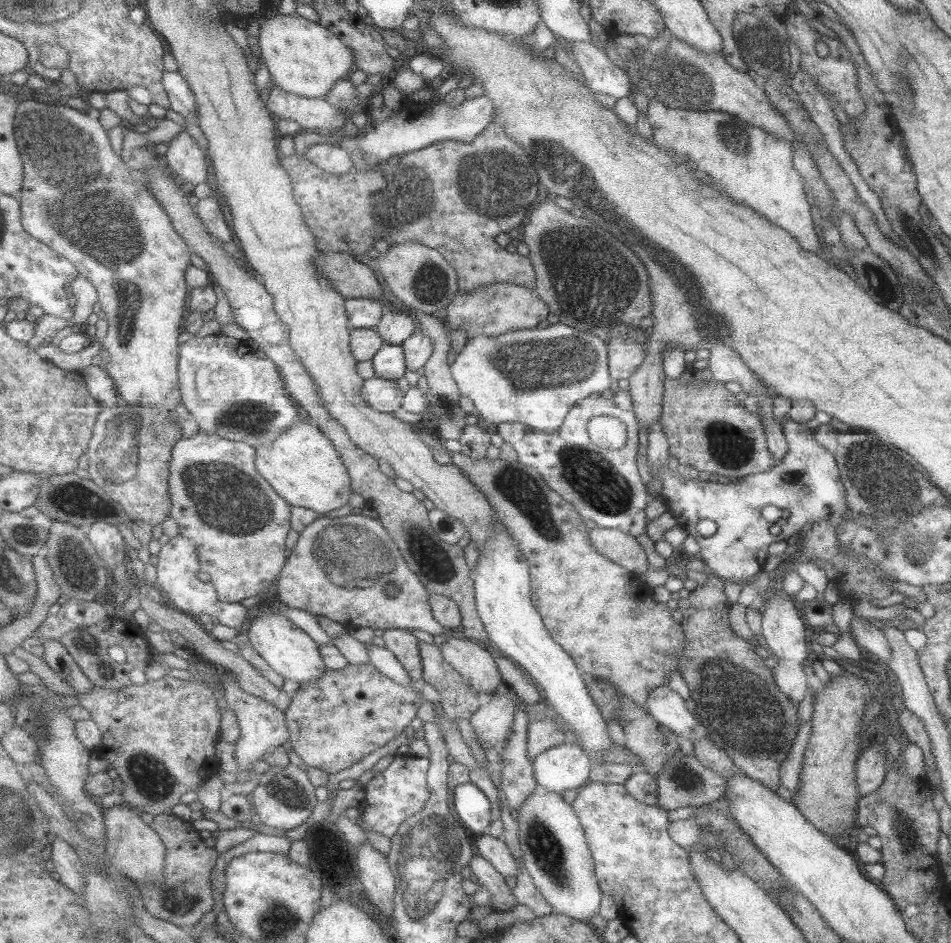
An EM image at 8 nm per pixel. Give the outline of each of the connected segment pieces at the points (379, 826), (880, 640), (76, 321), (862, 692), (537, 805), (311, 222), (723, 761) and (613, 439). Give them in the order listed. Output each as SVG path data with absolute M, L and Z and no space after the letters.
M411 754L405 758L396 755L389 766L374 775L365 786L366 798L360 807L361 815L357 824L367 831L377 831L393 838L399 828L415 814L422 812L431 798L428 786L428 772L431 766L430 757L415 757Z
M851 614L849 623L850 632L853 634L855 643L865 648L867 655L881 663L887 664L890 660L891 651L887 645L887 639L883 637L883 631L876 628L871 620L856 614Z
M79 274L70 285L72 298L75 307L75 316L71 318L70 324L75 328L82 328L89 320L89 314L93 314L95 310L95 302L100 302L98 289L85 276Z
M854 674L831 675L829 683L813 692L813 714L809 718L811 734L802 755L797 788L792 792L791 802L809 823L834 841L849 827L857 826L852 818L859 800L855 763L859 748L866 745L861 720L866 704L872 700L875 700L872 691L860 676Z
M538 785L518 813L520 849L536 888L553 912L591 922L602 892L593 876L593 858L574 806L563 799L563 794Z
M493 122L492 125L487 126L485 130L473 142L463 142L456 140L439 141L427 148L421 148L421 150L415 150L415 152L407 152L407 154L401 154L401 156L393 156L389 158L387 162L376 162L375 164L368 163L368 166L364 170L357 169L353 167L347 174L331 174L329 172L323 171L321 167L317 167L308 158L300 158L298 153L293 153L288 157L282 156L282 164L288 170L289 176L293 180L293 185L295 186L296 200L299 206L305 214L305 222L307 226L313 230L315 238L317 238L317 246L321 248L321 251L325 253L349 253L354 256L359 254L366 254L369 252L375 242L382 238L387 242L389 246L400 245L406 242L415 242L425 244L429 247L433 247L441 251L445 258L453 265L453 268L457 270L459 275L459 293L465 293L465 291L473 291L475 289L481 289L487 285L493 283L513 283L518 284L530 289L534 289L537 286L537 275L536 268L532 263L532 260L528 256L519 255L516 252L508 252L504 248L501 248L497 244L497 236L501 232L511 232L515 230L517 226L523 224L525 216L529 214L529 210L539 202L539 174L535 170L535 166L531 164L529 156L525 154L525 150L511 140L511 136L505 132L504 127L501 122Z
M708 736L699 738L699 740L693 740L691 743L693 746L693 756L705 768L711 769L713 772L726 778L731 778L733 774L739 771L734 766L731 758L725 754L725 751L719 748L719 746L715 746Z
M592 416L587 422L588 437L599 448L619 450L627 441L627 427L620 419L610 416Z

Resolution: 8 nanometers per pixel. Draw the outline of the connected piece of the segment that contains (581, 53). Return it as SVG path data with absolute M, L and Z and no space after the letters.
M569 41L574 58L586 86L592 93L605 94L618 99L630 96L633 88L629 84L626 70L612 64L603 51L591 43Z

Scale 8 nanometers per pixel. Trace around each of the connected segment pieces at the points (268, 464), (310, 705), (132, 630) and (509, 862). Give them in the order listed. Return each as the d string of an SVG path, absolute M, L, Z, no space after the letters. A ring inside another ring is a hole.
M313 421L297 422L291 428L277 442L255 448L257 469L292 506L311 508L321 516L347 506L353 494L352 478L333 441Z
M371 663L349 664L346 670L329 669L325 677L300 685L293 695L291 706L285 714L291 734L290 746L307 767L321 768L329 774L337 774L403 734L403 730L418 717L423 701L427 701L422 692L423 683L427 682L421 680L411 687L399 685Z
M107 618L93 626L83 626L73 630L60 640L67 650L76 659L77 664L84 674L96 685L103 689L125 689L132 686L131 672L136 669L143 670L153 660L153 646L145 637L145 632L139 624L134 621L121 620L121 618ZM119 645L125 650L125 662L119 664L109 656L109 648Z
M486 832L477 836L474 844L477 854L489 860L502 875L519 876L518 863L502 837L491 836Z

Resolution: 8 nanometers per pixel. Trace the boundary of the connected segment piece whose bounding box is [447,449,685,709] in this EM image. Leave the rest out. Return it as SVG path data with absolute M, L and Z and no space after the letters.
M447 449L447 452L453 456L453 462L455 465L460 466L466 475L468 475L472 481L487 495L489 502L495 509L496 516L500 519L500 522L508 528L512 533L514 540L520 545L520 550L526 557L527 563L530 567L532 575L532 598L536 604L536 608L543 615L543 620L549 628L549 632L553 634L553 639L557 638L557 642L561 642L561 646L565 651L569 651L569 655L573 657L577 662L577 667L584 676L590 676L593 678L599 678L599 680L605 680L607 683L613 683L613 688L617 689L619 693L627 695L629 699L633 699L633 703L637 703L639 707L646 709L645 701L650 690L653 690L655 686L663 686L668 682L670 675L678 670L678 659L681 656L681 650L683 650L683 629L675 619L671 617L670 609L667 604L658 604L655 600L652 600L652 588L645 585L636 576L632 575L628 571L625 571L623 567L614 564L611 560L601 555L599 551L591 544L589 526L584 522L577 513L577 507L573 503L565 500L561 494L551 489L549 483L545 481L545 477L539 473L539 469L521 463L502 459L491 460L489 458L475 459L468 457L462 452L454 452Z

